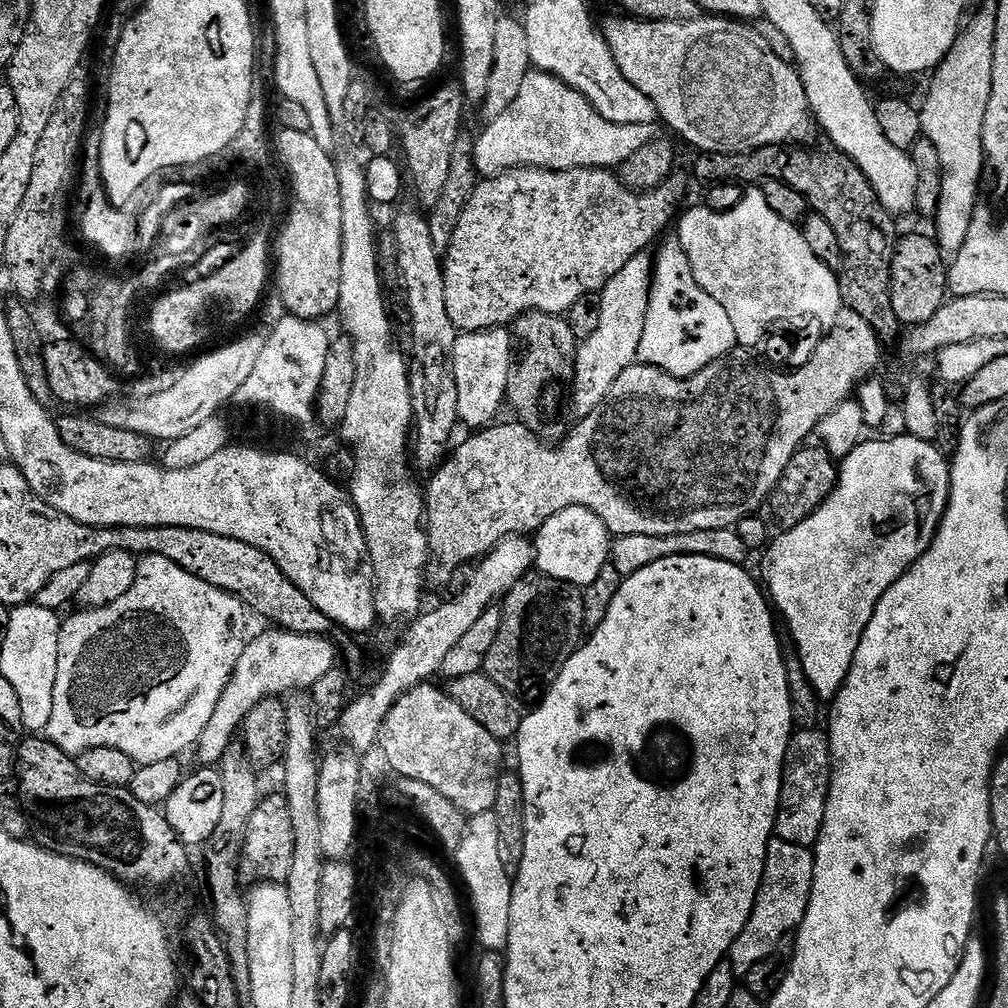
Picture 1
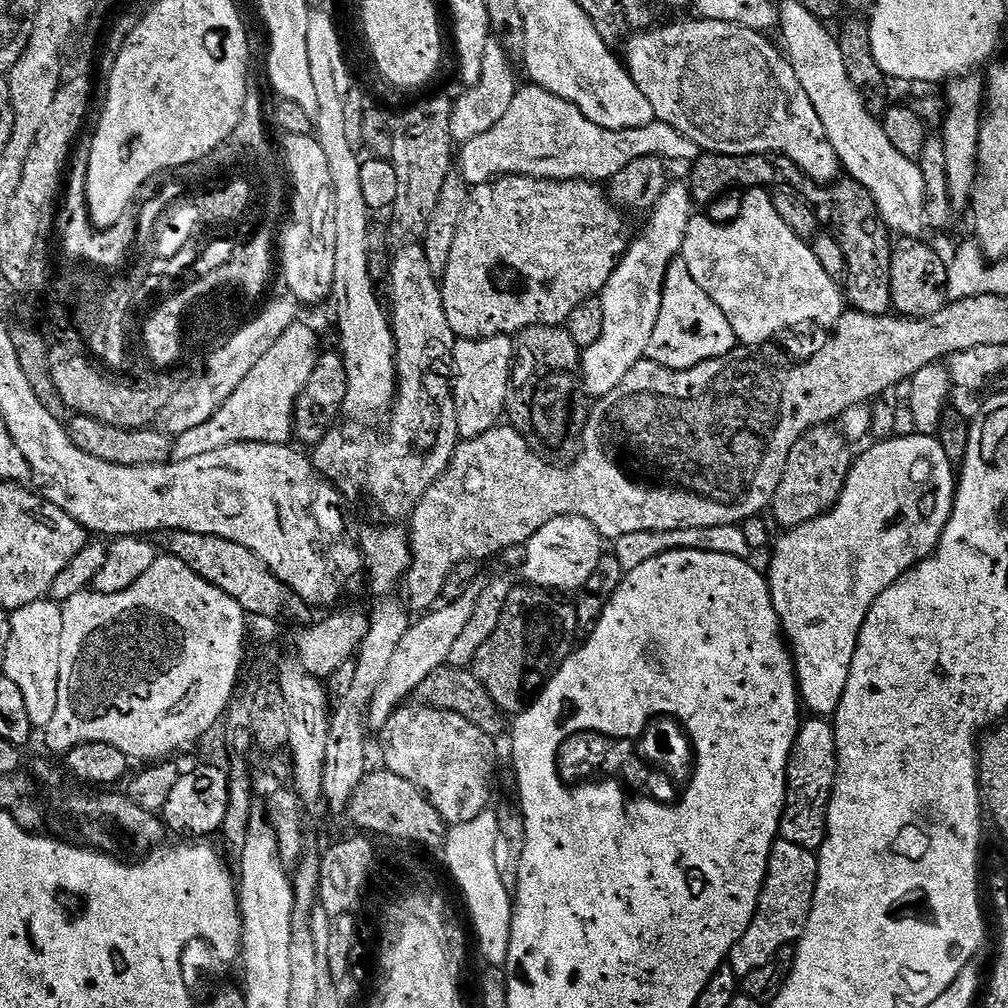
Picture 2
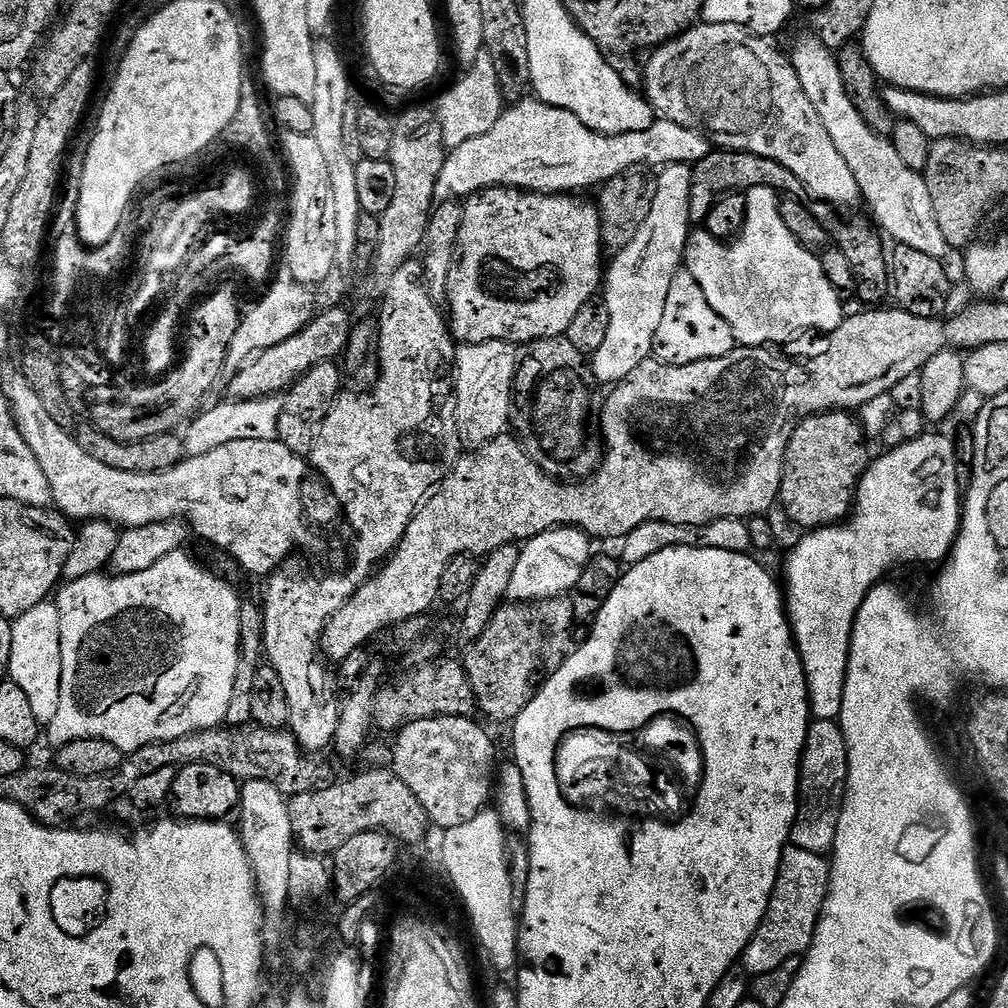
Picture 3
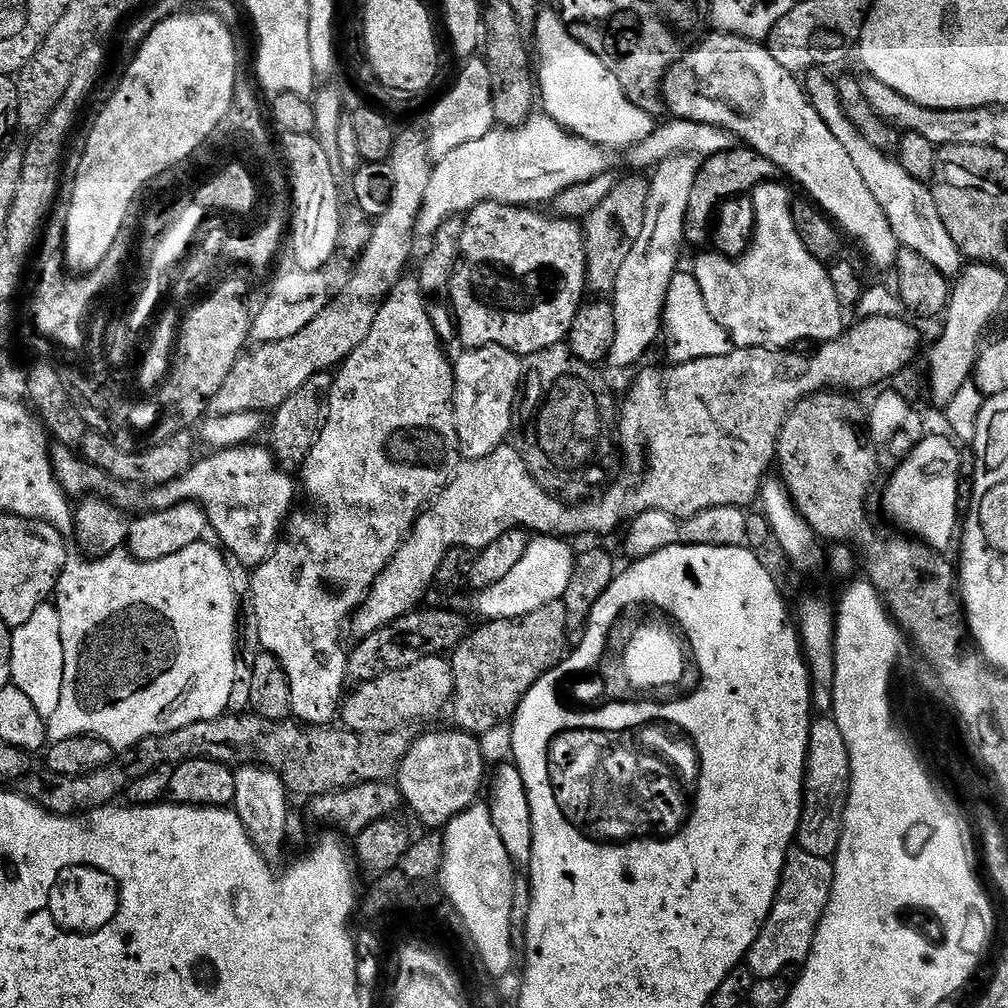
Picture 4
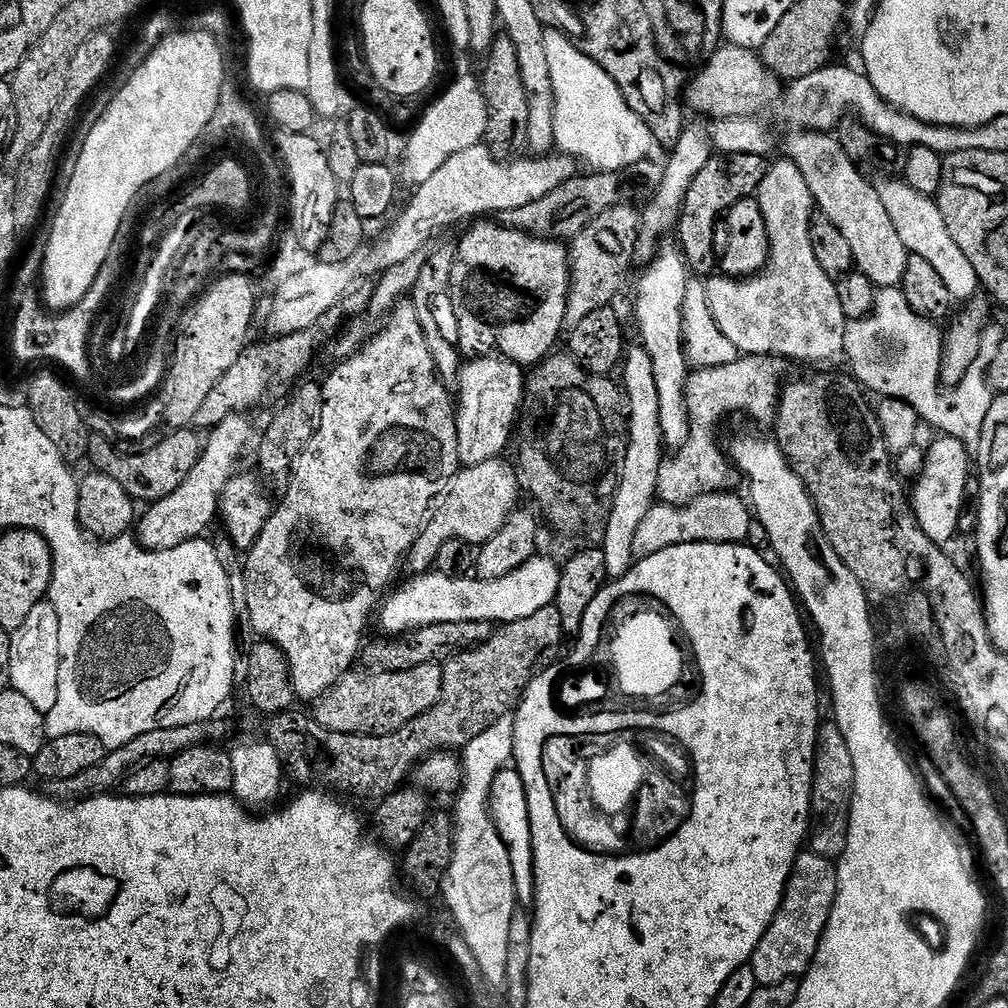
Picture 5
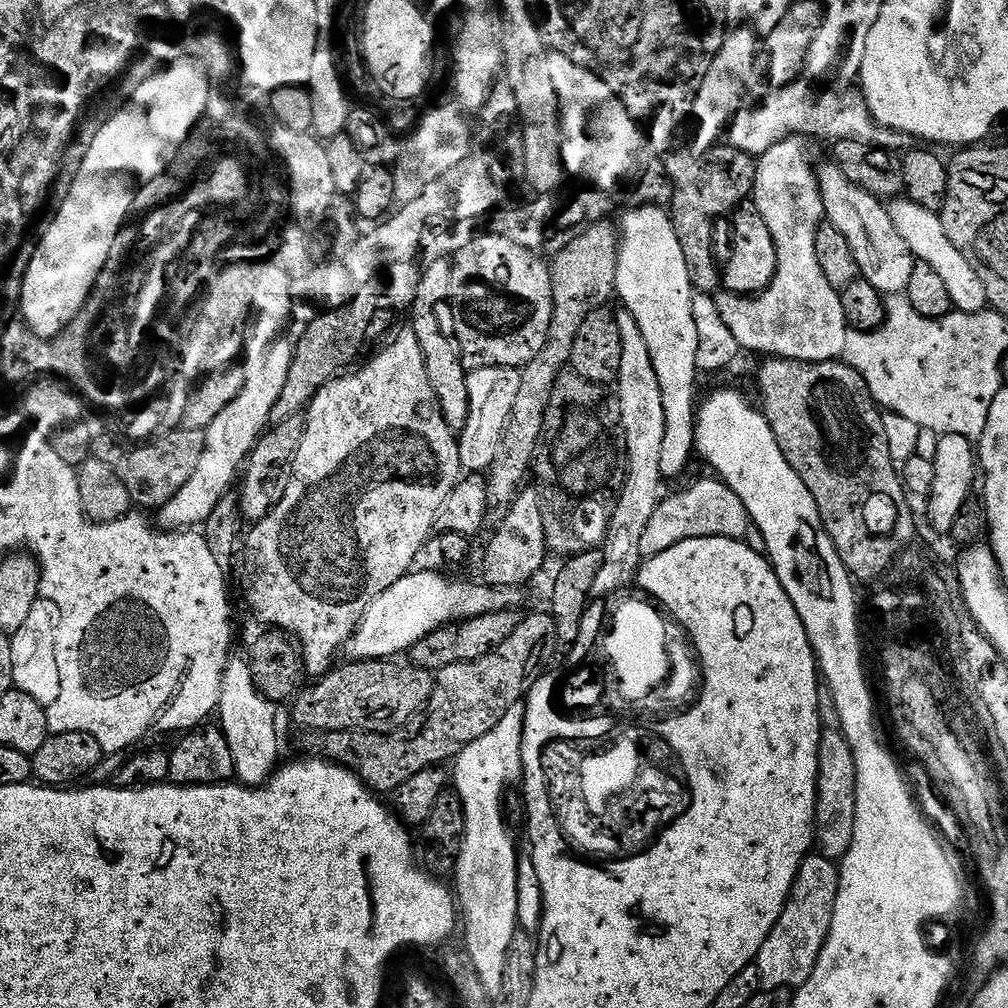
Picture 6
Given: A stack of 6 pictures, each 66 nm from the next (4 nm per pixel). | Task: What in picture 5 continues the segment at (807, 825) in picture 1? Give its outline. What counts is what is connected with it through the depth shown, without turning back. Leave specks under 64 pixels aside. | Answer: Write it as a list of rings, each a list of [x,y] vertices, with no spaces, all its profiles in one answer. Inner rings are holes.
[[[835,722],[821,723],[816,733],[816,761],[812,775],[810,850],[814,854],[836,862],[846,850],[853,790],[854,758],[850,758],[850,746],[846,746],[846,738],[842,738],[842,730]]]

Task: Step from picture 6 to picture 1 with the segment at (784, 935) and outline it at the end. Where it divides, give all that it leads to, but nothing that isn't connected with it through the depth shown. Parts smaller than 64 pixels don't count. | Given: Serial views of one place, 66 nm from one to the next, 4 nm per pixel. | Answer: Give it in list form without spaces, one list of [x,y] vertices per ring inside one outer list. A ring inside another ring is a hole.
[[[774,838],[766,850],[766,866],[762,874],[760,889],[754,902],[754,910],[738,938],[733,942],[726,960],[732,965],[737,977],[743,978],[758,962],[768,959],[777,951],[788,931],[799,929],[810,902],[814,882],[814,862],[812,848],[803,848],[794,842]]]

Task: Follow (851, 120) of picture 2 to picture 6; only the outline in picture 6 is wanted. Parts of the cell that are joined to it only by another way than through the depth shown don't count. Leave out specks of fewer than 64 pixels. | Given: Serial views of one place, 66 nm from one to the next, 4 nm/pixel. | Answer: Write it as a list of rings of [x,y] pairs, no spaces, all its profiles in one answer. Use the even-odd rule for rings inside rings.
[[[892,198],[886,204],[890,214],[890,222],[894,222],[894,230],[902,237],[902,242],[910,246],[912,255],[917,261],[926,266],[931,266],[942,277],[942,283],[950,293],[950,302],[957,312],[982,312],[989,307],[986,298],[986,286],[982,286],[982,278],[974,274],[974,266],[962,258],[962,250],[946,238],[946,230],[942,226],[939,215],[924,206],[918,206],[913,200],[907,198]]]

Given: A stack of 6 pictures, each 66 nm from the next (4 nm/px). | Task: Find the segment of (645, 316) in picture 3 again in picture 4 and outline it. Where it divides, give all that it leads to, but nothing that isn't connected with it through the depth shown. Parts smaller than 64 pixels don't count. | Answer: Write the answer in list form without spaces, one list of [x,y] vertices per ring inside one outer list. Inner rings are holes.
[[[675,156],[659,164],[651,173],[642,235],[638,242],[634,242],[634,250],[630,250],[622,270],[618,270],[618,282],[614,282],[614,290],[610,294],[614,310],[614,346],[610,346],[609,365],[616,368],[639,365],[639,360],[651,350],[659,330],[661,333],[666,294],[674,274],[681,267],[680,247],[686,244],[686,206],[690,206],[690,194],[694,191],[701,163],[699,156]]]

